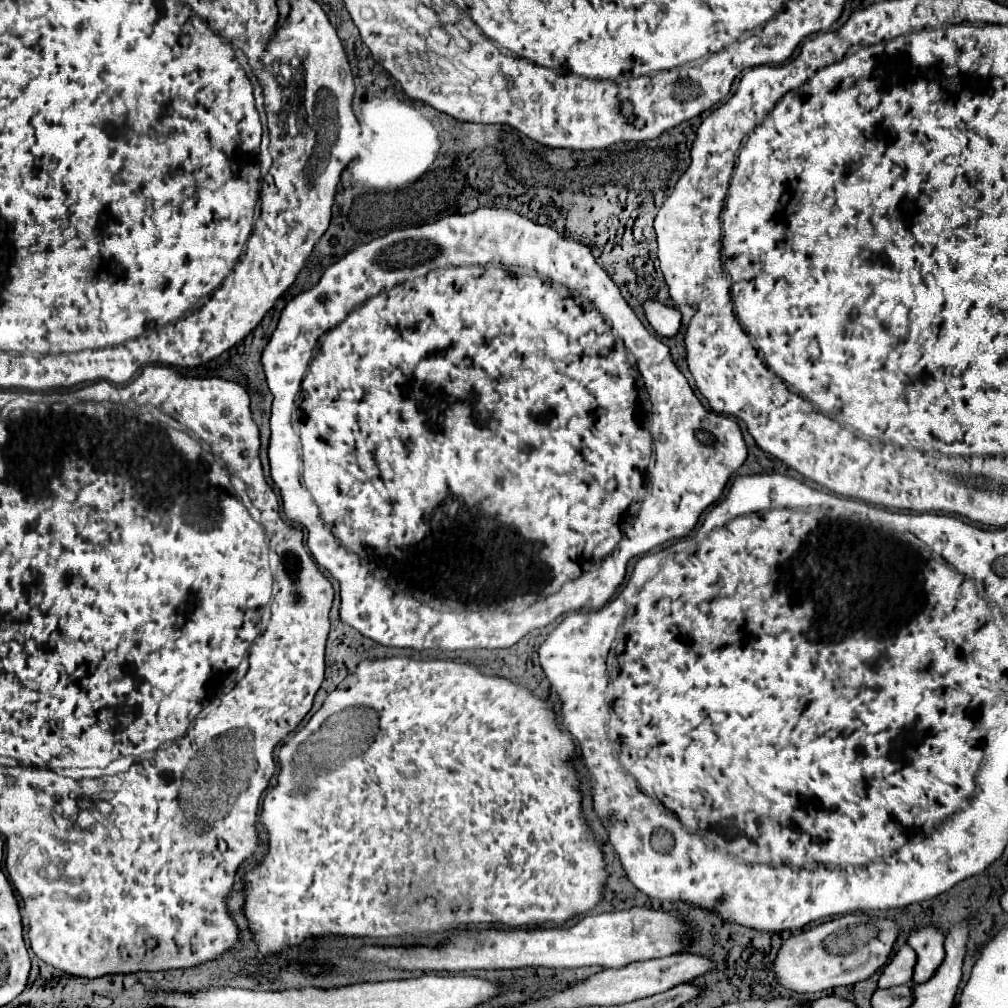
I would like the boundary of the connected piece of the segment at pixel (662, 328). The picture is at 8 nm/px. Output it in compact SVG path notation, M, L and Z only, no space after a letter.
M644 300L644 314L646 314L646 320L650 322L650 326L654 328L656 334L660 336L666 336L666 338L672 338L676 336L678 328L680 328L680 312L674 310L674 308L668 308L664 306L662 302L658 300Z

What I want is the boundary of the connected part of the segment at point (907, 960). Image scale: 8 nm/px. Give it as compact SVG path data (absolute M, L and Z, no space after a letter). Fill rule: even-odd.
M904 944L896 956L886 964L886 968L880 974L878 980L878 988L890 988L890 986L900 986L912 980L912 972L914 972L914 964L916 964L916 954L914 950Z

